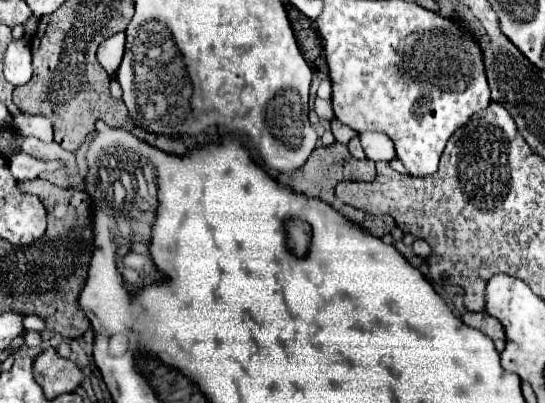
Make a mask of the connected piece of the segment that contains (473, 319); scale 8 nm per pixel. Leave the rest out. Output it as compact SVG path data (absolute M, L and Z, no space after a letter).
M465 312L463 322L467 326L479 328L483 334L487 334L493 340L497 352L501 352L505 348L505 330L503 330L503 326L501 326L501 322L497 318L489 316L485 312Z

